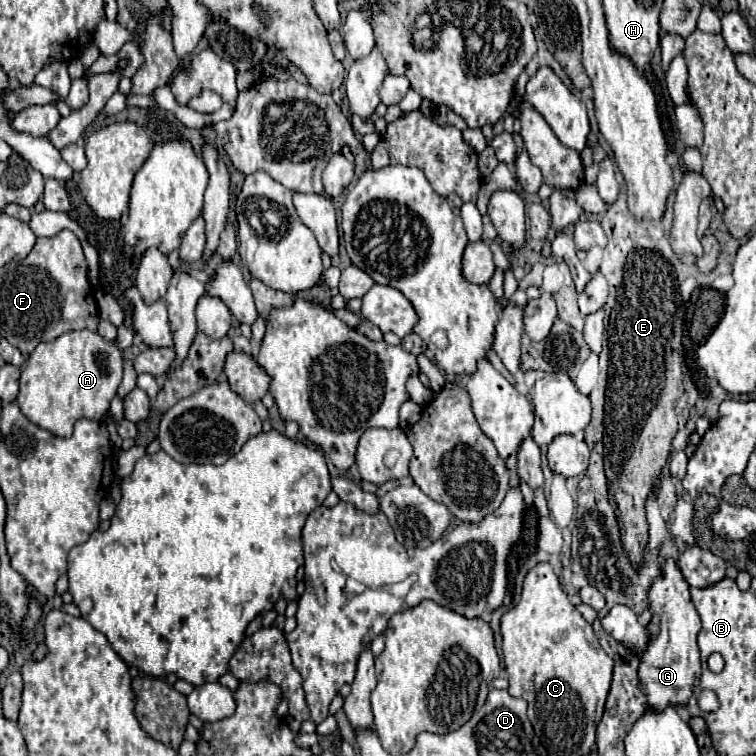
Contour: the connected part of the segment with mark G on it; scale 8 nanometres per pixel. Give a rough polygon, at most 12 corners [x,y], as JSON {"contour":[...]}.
{"contour":[[673,559],[651,585],[647,705],[683,707],[701,677],[701,621]]}

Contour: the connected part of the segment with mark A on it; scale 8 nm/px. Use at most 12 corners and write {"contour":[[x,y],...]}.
{"contour":[[89,329],[39,343],[17,405],[71,437],[101,419],[123,355]]}

